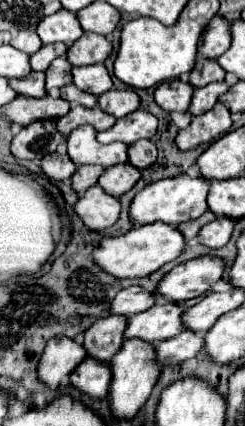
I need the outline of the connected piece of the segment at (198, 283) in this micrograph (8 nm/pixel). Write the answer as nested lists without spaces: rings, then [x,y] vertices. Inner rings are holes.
[[[198,256],[172,268],[158,284],[156,294],[168,302],[190,300],[206,294],[224,274],[224,260],[218,256]]]

